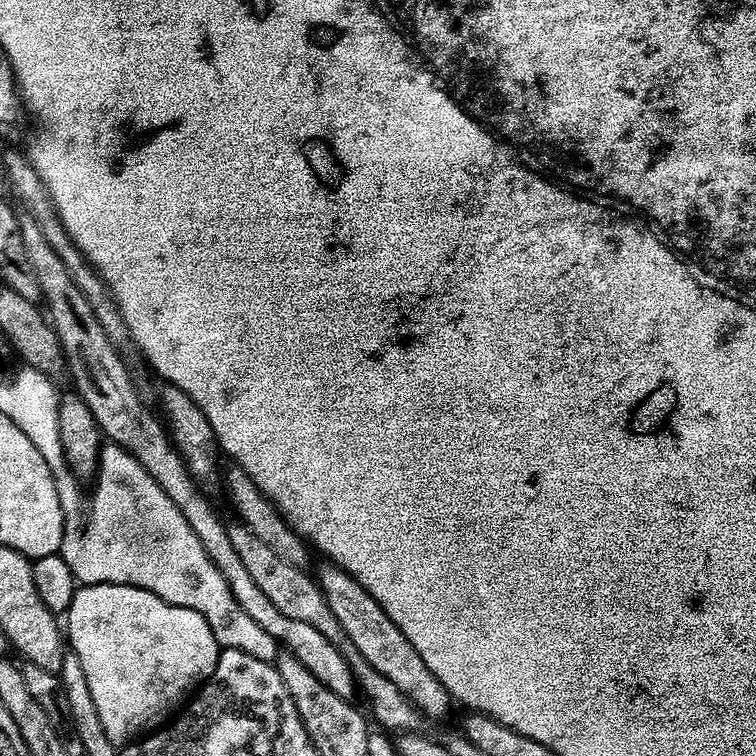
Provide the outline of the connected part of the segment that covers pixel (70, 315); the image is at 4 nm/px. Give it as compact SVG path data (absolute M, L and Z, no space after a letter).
M27 214L20 216L20 225L26 255L30 257L34 274L38 277L38 286L48 322L55 330L58 342L64 351L67 375L72 375L72 380L76 383L75 395L84 399L86 406L90 406L90 414L94 414L101 433L111 443L118 445L119 448L125 448L148 471L150 478L154 478L154 482L158 482L158 486L166 490L166 498L170 498L170 502L174 502L174 506L182 510L182 518L186 518L186 522L190 522L190 530L198 534L198 542L202 542L202 550L206 550L210 562L214 562L222 578L226 578L230 586L230 594L234 594L238 606L242 606L242 610L246 610L246 614L250 614L250 618L254 618L254 622L258 622L258 626L262 626L262 630L266 630L266 634L270 634L270 638L274 638L283 651L289 652L298 662L302 662L306 669L310 670L310 674L318 678L327 690L333 691L344 700L355 701L358 696L356 676L344 656L319 630L310 626L310 622L302 622L298 618L286 618L286 614L282 614L282 610L278 610L278 606L274 606L274 602L270 602L270 598L266 598L266 594L262 594L262 590L254 586L250 573L246 570L246 566L242 566L234 545L230 543L228 524L220 521L220 516L212 509L211 502L200 493L201 485L188 472L188 467L184 465L184 460L176 451L176 446L172 443L165 425L144 409L144 404L140 401L135 386L132 385L128 368L120 357L121 349L113 344L106 330L102 330L94 310L90 307L90 302L86 302L82 290L74 286L74 278L70 278L70 270L66 270L62 258L54 254L54 246L46 242L46 237L42 234L42 226L38 226L38 222Z

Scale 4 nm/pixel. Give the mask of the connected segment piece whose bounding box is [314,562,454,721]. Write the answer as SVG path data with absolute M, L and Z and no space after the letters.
M324 562L314 572L314 579L320 585L338 626L342 626L346 638L354 642L358 654L362 654L362 658L366 658L366 662L370 662L370 666L374 666L374 670L382 674L382 678L390 678L390 682L394 682L394 686L402 690L402 694L425 718L429 721L440 720L454 708L452 695L448 693L446 686L442 686L442 682L438 682L438 678L434 678L434 674L430 674L430 666L426 666L426 662L422 662L418 655L418 650L410 646L410 638L406 638L406 634L402 634L402 630L398 630L398 626L390 622L390 614L386 614L386 610L382 610L382 606L374 602L372 595L353 576L346 574L346 570L342 570L337 564Z

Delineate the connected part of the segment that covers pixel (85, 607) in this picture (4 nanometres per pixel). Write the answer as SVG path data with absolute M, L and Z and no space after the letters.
M129 584L77 587L66 619L67 643L86 674L90 698L94 698L102 730L106 730L106 738L117 746L131 744L141 734L159 729L210 678L210 674L214 674L214 666L222 651L214 638L214 630L210 630L206 618L202 618L198 610L167 604L158 598L158 594Z

